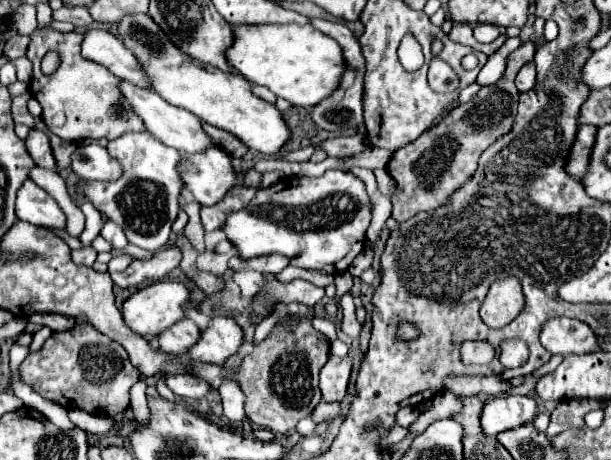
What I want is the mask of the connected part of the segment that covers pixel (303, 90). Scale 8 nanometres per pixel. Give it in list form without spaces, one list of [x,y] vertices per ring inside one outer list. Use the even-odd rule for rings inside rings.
[[[272,24],[272,26],[232,26],[232,28],[234,28],[234,44],[226,52],[226,58],[230,66],[252,84],[268,86],[276,96],[282,96],[290,104],[302,108],[316,106],[320,100],[328,98],[340,86],[340,78],[346,70],[342,50],[336,40],[328,38],[314,26]],[[320,36],[324,36],[322,54],[320,54]]]

